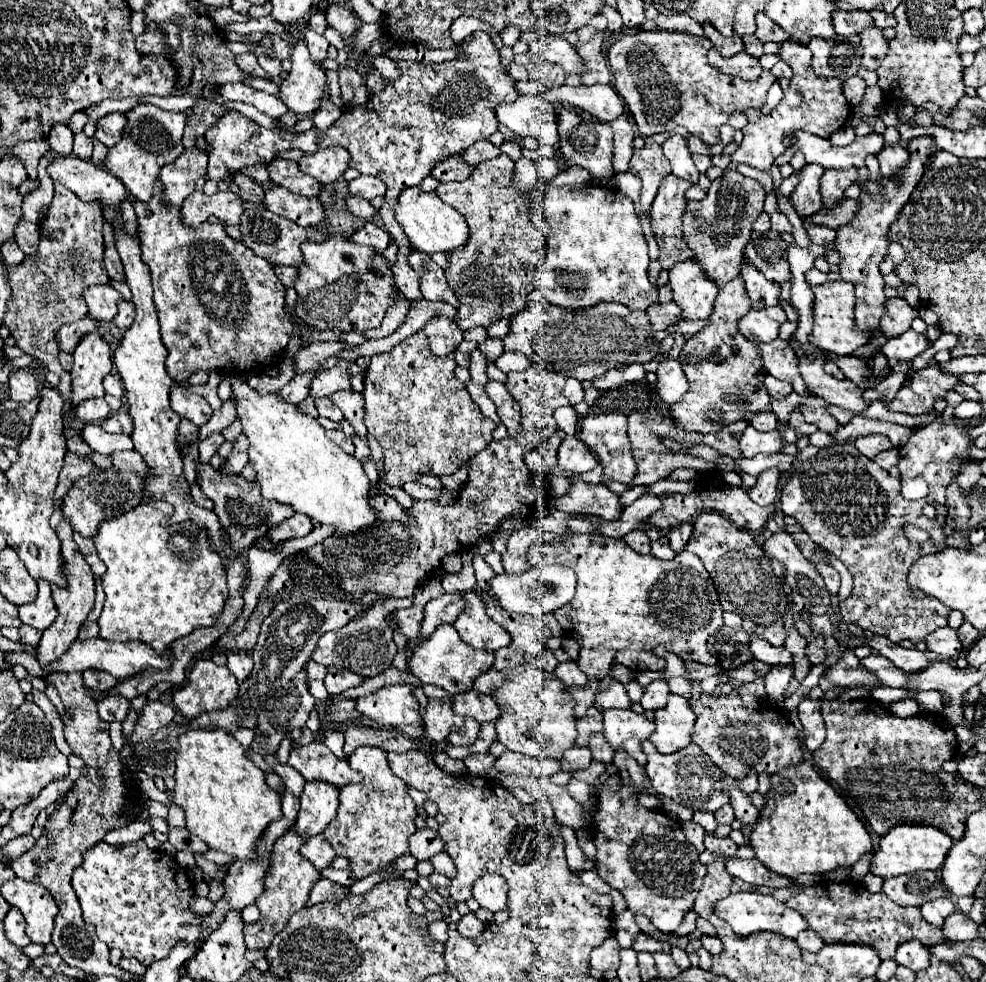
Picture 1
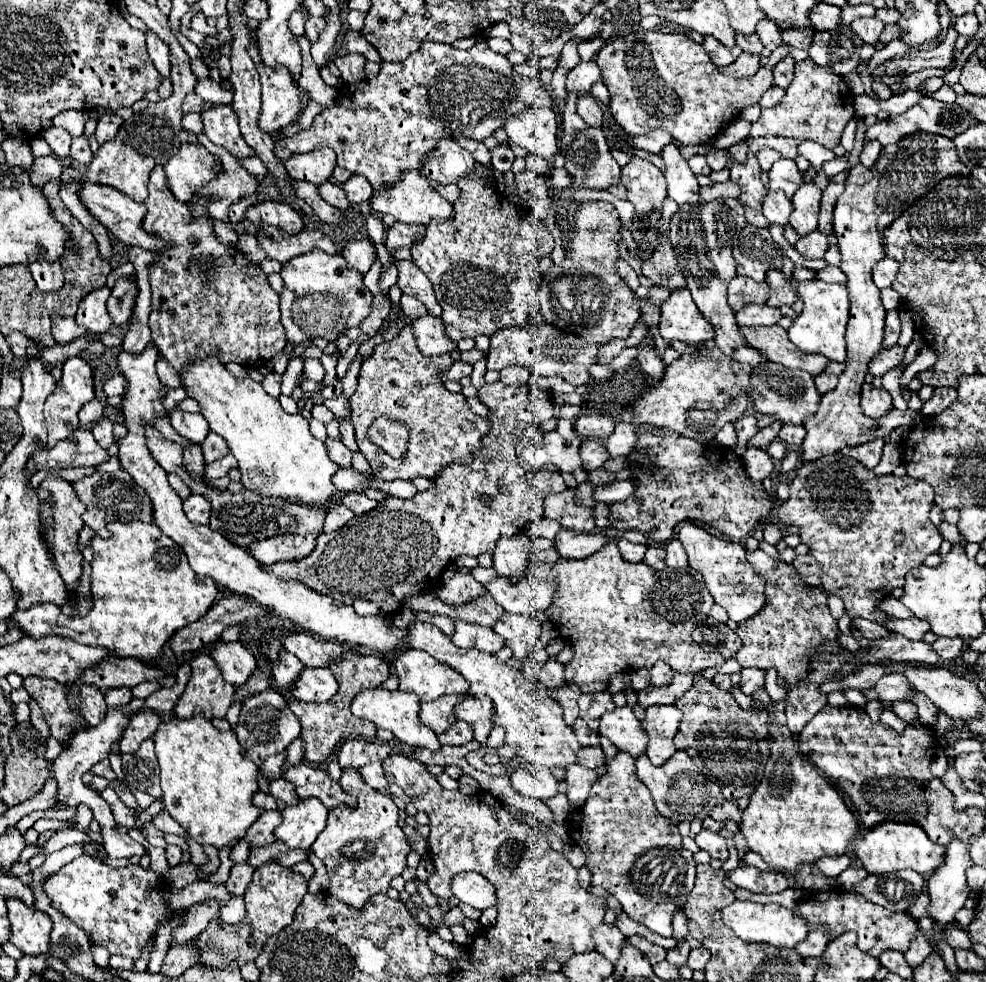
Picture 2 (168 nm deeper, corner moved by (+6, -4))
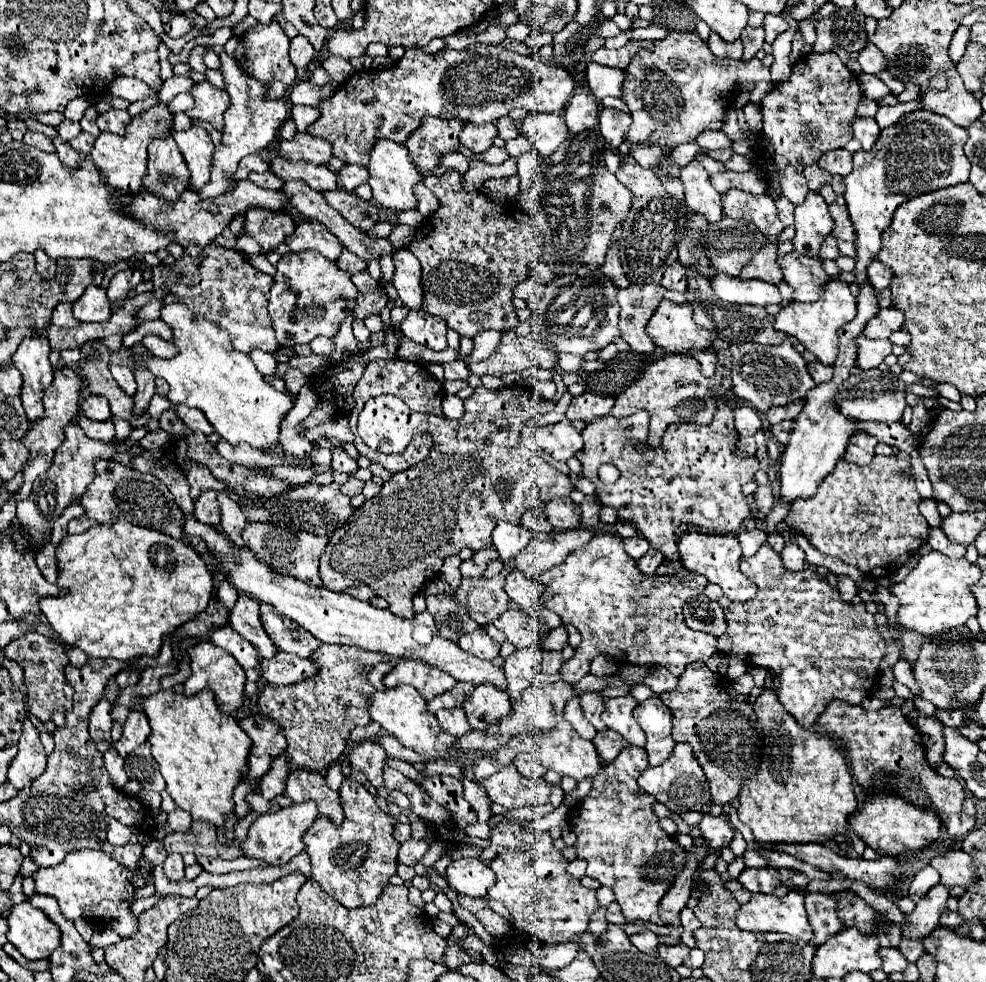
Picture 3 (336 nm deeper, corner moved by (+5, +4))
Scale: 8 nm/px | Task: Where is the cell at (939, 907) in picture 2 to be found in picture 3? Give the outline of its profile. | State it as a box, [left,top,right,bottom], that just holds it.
[901,884,949,938]

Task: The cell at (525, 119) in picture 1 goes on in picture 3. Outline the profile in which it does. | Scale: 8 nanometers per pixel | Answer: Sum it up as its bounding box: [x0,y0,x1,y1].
[521,114,569,156]

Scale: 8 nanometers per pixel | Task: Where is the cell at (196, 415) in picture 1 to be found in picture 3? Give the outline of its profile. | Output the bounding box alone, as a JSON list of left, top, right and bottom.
[175,404,213,436]

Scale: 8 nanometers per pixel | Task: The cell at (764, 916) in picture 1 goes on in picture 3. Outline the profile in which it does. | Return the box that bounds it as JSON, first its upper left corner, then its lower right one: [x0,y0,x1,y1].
[737,892,813,940]

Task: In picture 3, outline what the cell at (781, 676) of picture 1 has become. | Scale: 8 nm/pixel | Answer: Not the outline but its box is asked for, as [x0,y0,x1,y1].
[733,672,755,696]

